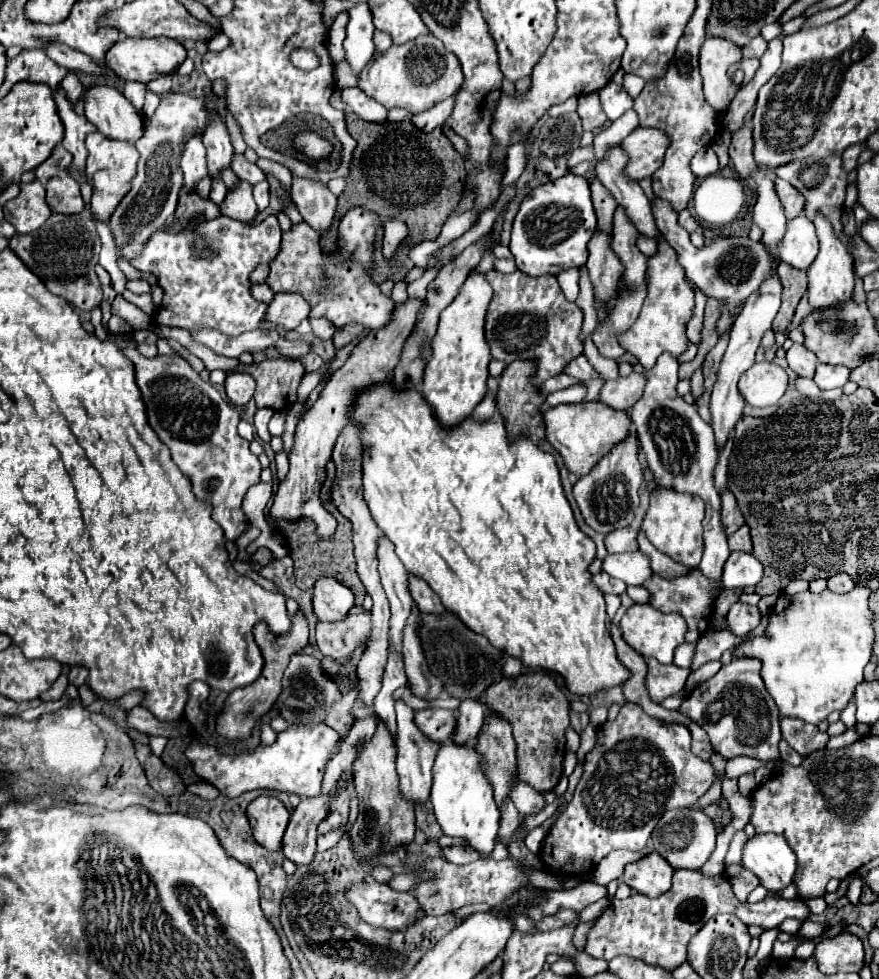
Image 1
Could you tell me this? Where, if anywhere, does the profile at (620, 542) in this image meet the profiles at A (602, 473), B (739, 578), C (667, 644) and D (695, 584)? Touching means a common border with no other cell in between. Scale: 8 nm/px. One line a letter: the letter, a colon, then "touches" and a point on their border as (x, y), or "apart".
A: touches (617, 528)
B: apart
C: apart
D: apart

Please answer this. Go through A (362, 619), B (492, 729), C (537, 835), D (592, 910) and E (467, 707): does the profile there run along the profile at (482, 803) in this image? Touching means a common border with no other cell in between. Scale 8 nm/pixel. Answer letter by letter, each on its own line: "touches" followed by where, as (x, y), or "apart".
A: apart
B: touches (485, 773)
C: apart
D: apart
E: touches (458, 744)

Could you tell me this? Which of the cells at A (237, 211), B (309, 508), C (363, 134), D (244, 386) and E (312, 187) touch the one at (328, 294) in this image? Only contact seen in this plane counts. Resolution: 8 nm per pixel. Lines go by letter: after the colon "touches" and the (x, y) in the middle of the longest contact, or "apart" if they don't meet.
A: apart
B: touches (387, 321)
C: touches (365, 208)
D: apart
E: touches (312, 227)

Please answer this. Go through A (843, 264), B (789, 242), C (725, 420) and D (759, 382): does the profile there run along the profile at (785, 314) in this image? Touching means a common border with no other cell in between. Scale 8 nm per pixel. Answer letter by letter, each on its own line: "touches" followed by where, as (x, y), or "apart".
A: touches (807, 281)
B: touches (793, 266)
C: touches (780, 297)
D: apart

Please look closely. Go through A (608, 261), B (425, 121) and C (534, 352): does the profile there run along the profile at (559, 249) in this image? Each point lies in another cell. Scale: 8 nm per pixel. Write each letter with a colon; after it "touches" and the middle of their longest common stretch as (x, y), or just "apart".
A: touches (587, 247)
B: apart
C: touches (535, 276)

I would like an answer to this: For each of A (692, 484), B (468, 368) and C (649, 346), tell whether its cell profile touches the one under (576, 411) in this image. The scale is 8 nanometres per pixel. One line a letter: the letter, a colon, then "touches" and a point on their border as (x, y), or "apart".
A: touches (631, 422)
B: apart
C: apart

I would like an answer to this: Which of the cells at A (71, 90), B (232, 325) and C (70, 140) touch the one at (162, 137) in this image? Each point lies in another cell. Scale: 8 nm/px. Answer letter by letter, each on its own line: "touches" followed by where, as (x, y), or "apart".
A: apart
B: touches (148, 240)
C: apart

